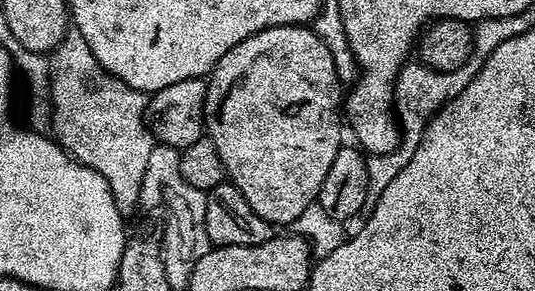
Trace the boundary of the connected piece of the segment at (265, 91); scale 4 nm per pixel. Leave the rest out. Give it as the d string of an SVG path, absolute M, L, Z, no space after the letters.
M291 24L290 26L274 26L238 42L213 66L211 72L206 77L208 89L206 90L206 102L204 103L204 127L207 139L214 142L214 150L218 150L218 158L222 158L222 166L227 179L250 202L254 214L258 214L267 224L273 226L290 226L306 210L306 206L317 203L322 182L326 182L326 173L330 171L330 166L334 162L334 154L342 147L340 140L340 124L342 128L342 92L340 87L342 81L338 70L334 66L334 58L330 58L330 50L324 40L318 38L318 34L311 27L303 24Z

